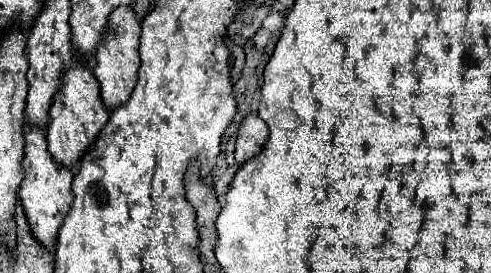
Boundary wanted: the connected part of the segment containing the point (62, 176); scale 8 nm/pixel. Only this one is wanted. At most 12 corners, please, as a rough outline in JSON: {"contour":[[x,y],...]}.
{"contour":[[43,130],[25,134],[19,200],[53,248],[73,202],[73,172],[51,160]]}

